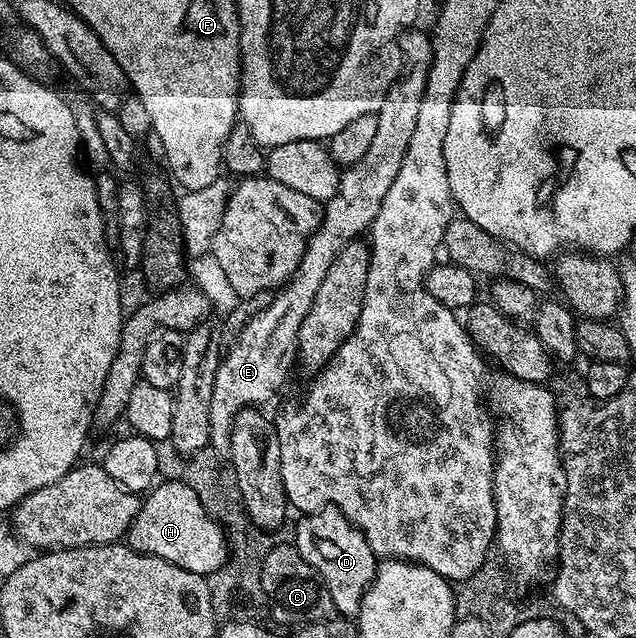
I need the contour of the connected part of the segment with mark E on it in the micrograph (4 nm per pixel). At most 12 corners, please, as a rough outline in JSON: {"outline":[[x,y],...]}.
{"outline":[[400,40],[401,75],[366,157],[343,168],[292,278],[220,360],[209,437],[283,389],[334,257],[371,228],[410,145],[433,63]]}

